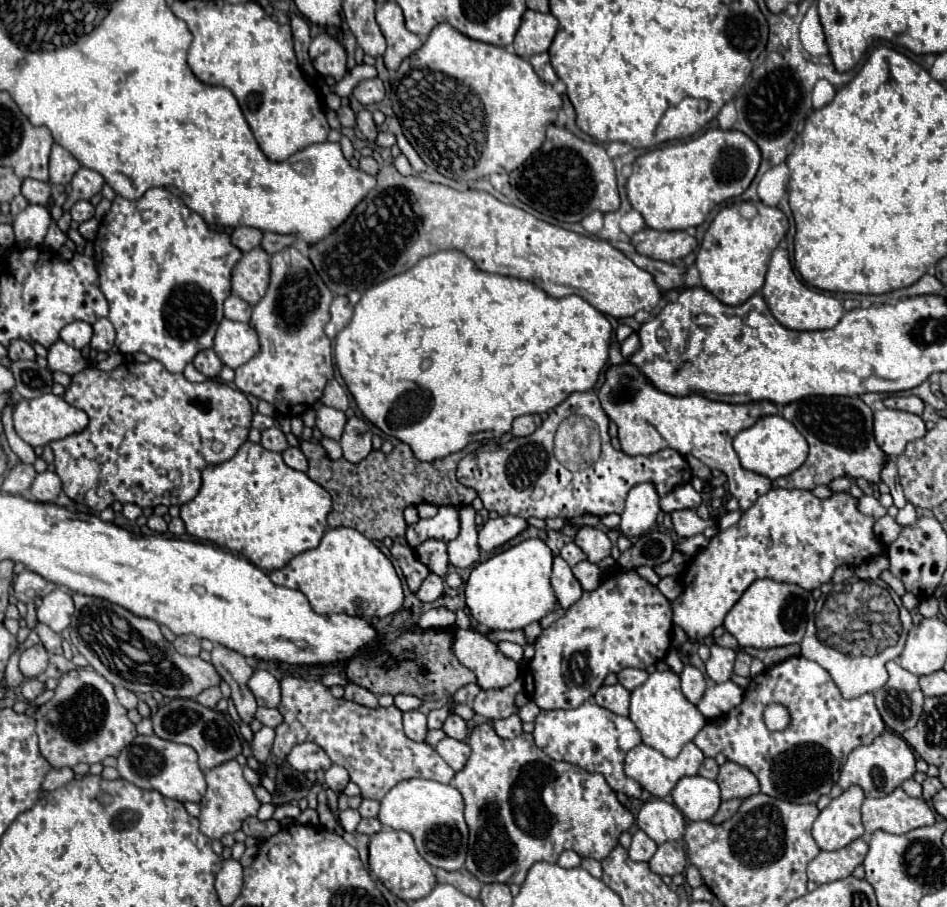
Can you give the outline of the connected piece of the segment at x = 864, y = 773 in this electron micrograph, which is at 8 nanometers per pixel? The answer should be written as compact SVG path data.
M893 731L881 733L871 745L857 747L849 753L845 765L841 767L839 787L849 789L851 785L859 785L865 791L865 797L885 797L895 791L905 779L915 775L915 755L903 737Z

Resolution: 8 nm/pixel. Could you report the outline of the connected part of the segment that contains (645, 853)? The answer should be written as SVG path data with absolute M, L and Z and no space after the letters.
M641 829L633 835L633 843L629 847L629 857L633 861L649 861L653 857L653 853L657 851L657 843L653 839L649 839Z

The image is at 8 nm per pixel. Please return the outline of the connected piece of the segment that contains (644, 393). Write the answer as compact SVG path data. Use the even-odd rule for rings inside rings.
M611 365L607 369L607 379L603 387L599 389L599 401L603 411L609 415L611 421L615 421L619 429L619 441L621 451L635 457L635 455L651 455L661 449L673 447L683 455L693 455L699 461L703 461L711 469L719 469L727 475L727 481L731 483L731 495L739 501L741 509L749 509L759 495L767 493L771 489L771 481L745 471L741 467L740 460L731 445L733 437L751 427L761 415L771 415L771 403L759 401L759 403L743 403L743 405L729 405L719 401L709 401L703 395L687 395L687 397L673 397L659 389L655 389L641 371L631 365Z

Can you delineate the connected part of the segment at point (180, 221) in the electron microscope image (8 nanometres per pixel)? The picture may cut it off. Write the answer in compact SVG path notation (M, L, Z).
M155 187L155 189L149 189L141 199L137 201L129 201L129 199L123 199L123 197L115 197L109 213L103 217L101 221L101 227L97 231L97 239L95 239L95 255L93 255L93 261L97 265L97 271L99 271L99 281L101 281L101 291L109 303L109 321L113 323L115 331L117 331L117 339L115 339L115 345L119 347L121 353L125 355L131 355L131 353L147 353L151 359L157 359L161 361L171 373L181 373L185 369L187 363L193 361L193 357L203 351L203 349L209 349L213 347L213 337L215 337L215 331L223 319L223 301L231 295L231 269L233 265L241 259L241 251L237 251L237 247L231 245L229 241L229 235L227 233L217 233L217 231L211 231L207 227L207 223L203 221L201 215L197 215L195 211L191 211L179 197L175 197L173 193L169 193L167 189L163 187Z

